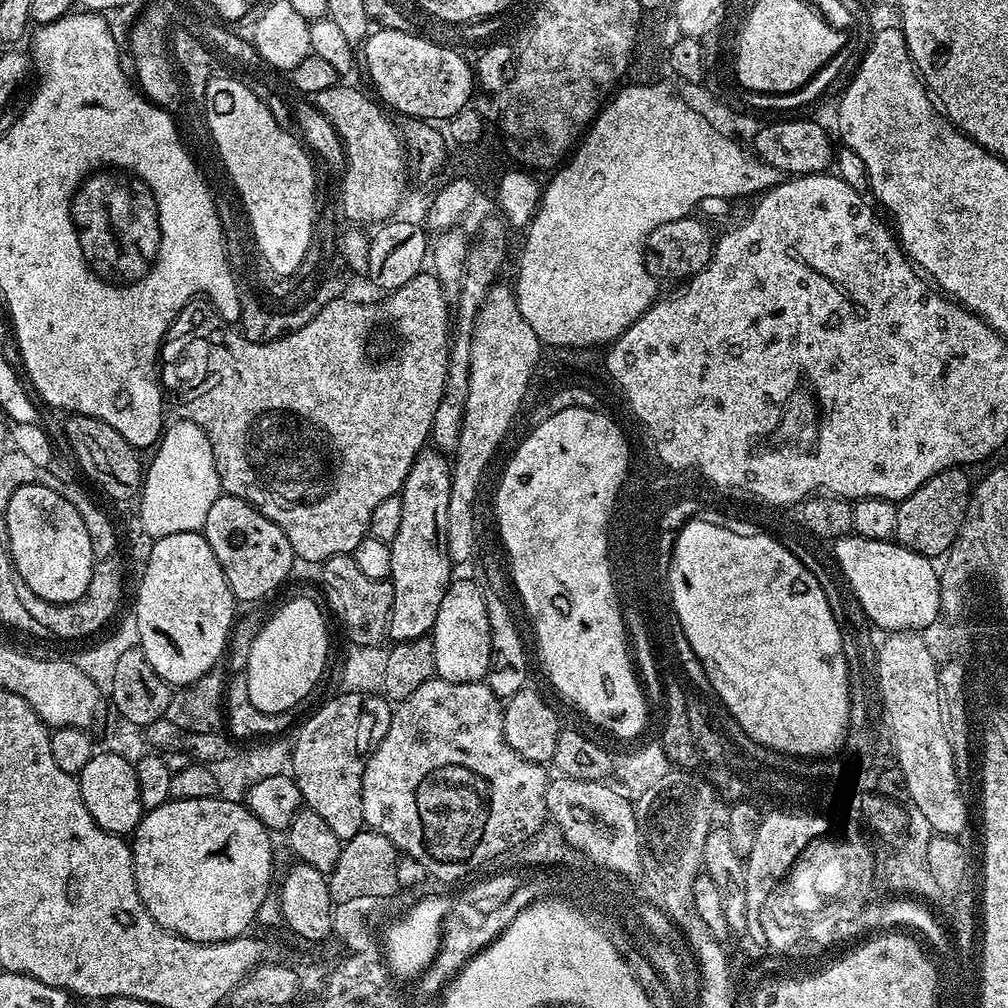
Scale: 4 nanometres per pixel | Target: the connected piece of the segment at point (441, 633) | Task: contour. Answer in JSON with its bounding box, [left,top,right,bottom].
[430,578,494,684]

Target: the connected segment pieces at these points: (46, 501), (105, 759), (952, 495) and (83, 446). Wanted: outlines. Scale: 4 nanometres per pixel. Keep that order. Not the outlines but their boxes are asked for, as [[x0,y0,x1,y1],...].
[[6,484,94,604],[78,750,146,834],[895,467,970,558],[64,414,142,500]]

